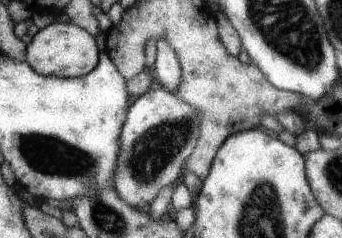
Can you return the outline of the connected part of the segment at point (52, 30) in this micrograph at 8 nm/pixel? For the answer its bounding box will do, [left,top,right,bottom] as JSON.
[25,21,100,78]

